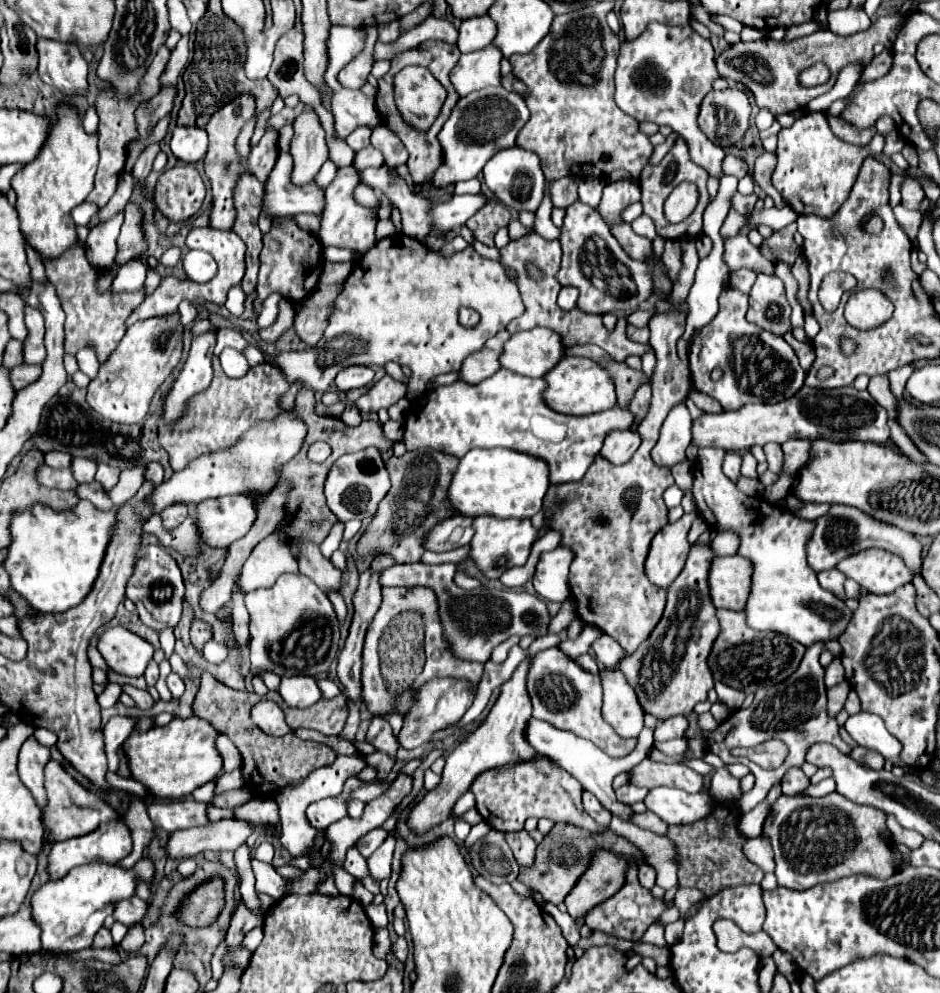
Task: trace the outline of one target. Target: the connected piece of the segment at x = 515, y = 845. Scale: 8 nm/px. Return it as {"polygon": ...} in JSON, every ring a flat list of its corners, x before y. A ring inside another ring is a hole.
{"polygon":[[527,831,507,833,507,843,509,843,509,847,511,847,519,865,533,865,537,843,529,837]]}

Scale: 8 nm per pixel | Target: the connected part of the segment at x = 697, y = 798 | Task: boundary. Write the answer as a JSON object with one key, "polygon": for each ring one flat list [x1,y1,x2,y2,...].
{"polygon":[[655,787,647,793,645,805,669,825,693,823,713,809,713,799,707,793,685,793,673,787]]}

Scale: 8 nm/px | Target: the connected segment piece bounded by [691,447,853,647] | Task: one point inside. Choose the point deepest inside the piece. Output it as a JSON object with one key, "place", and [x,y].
{"place":[786,597]}

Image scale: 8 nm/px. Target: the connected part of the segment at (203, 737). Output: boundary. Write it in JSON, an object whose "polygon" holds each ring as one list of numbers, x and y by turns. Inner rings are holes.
{"polygon":[[191,715,187,719,175,717,169,725,153,727,149,729,149,733,131,733,123,743,123,751,127,755,133,779,141,781,153,797,183,799,221,773,223,759,215,747,217,737,219,731,197,715]]}

